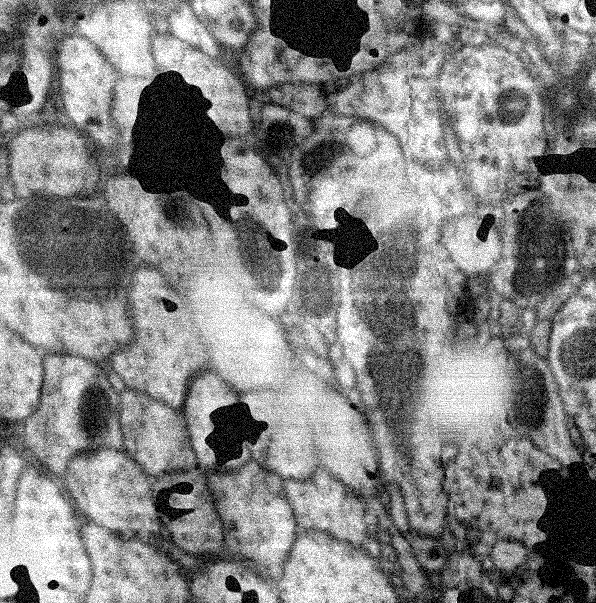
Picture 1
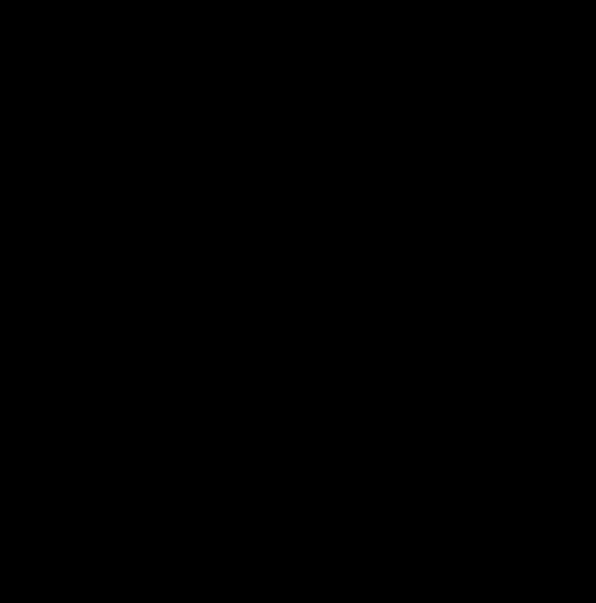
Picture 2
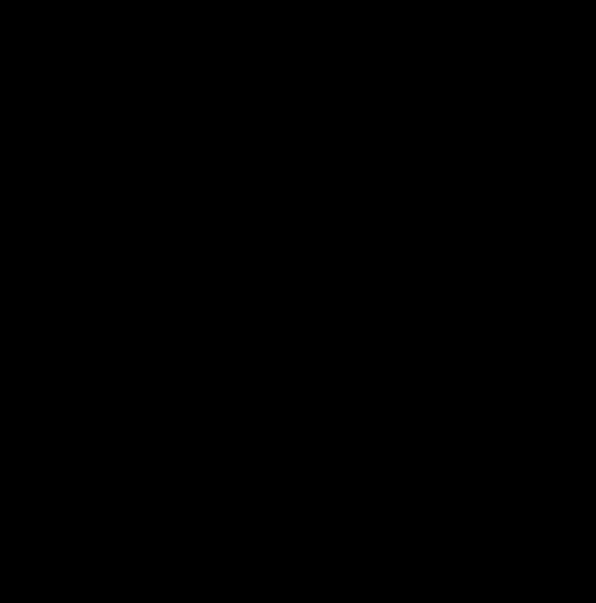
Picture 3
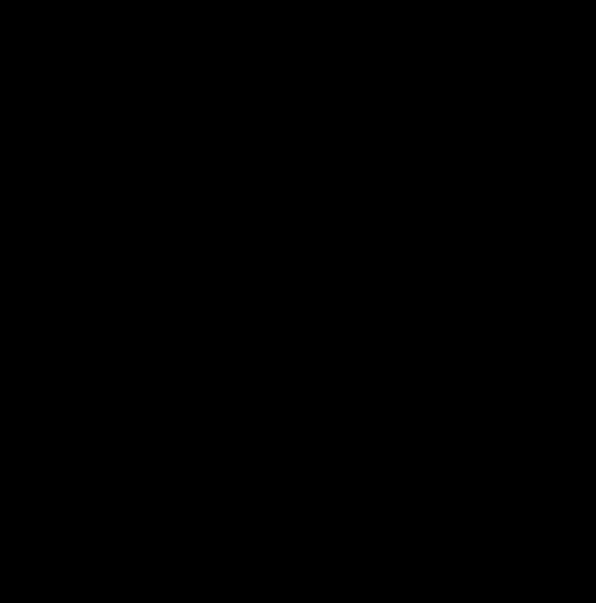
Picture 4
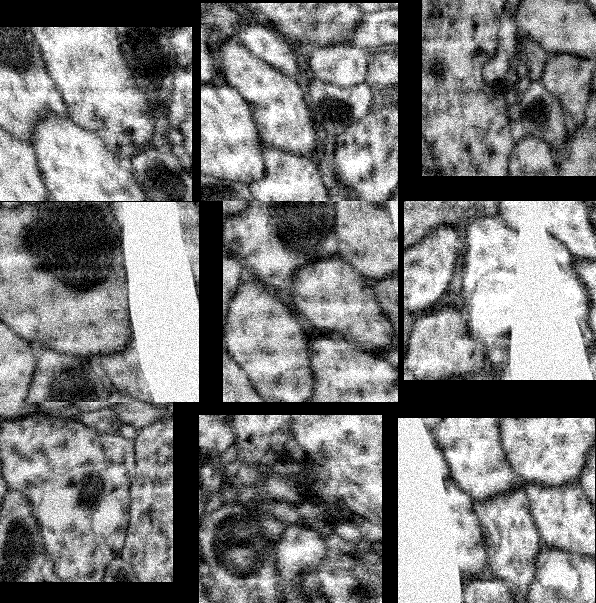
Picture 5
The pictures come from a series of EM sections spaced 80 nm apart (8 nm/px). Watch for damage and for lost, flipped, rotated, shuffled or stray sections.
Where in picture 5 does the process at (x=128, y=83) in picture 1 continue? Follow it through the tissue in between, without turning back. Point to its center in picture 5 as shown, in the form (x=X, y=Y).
(x=225, y=142)

